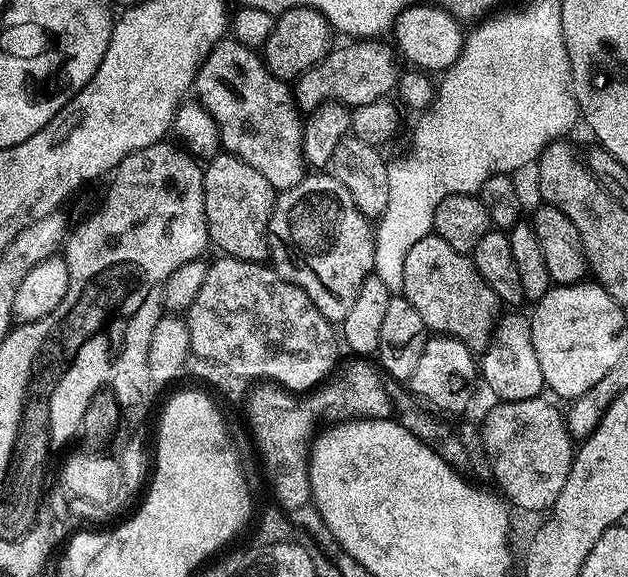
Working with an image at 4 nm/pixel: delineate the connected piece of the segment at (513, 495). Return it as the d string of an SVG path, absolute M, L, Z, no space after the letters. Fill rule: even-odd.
M545 396L514 402L498 401L496 405L486 416L479 438L483 450L485 446L489 453L500 491L516 509L518 506L521 510L548 511L555 500L559 500L563 484L567 484L575 453L575 439L569 433L562 407L560 410L552 406Z

